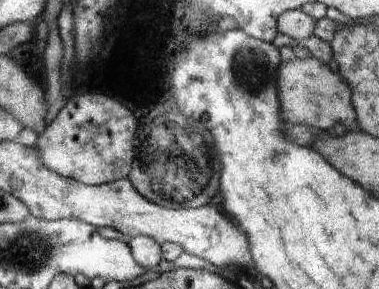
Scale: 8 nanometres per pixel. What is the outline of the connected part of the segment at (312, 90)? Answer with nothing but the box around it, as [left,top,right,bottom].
[278,56,358,132]

